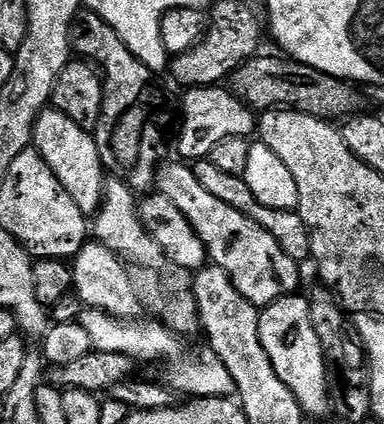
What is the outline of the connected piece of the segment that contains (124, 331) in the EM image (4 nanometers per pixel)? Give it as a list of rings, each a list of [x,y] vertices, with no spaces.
[[[96,308],[81,309],[78,323],[82,325],[90,336],[92,347],[97,352],[126,354],[133,361],[161,360],[168,371],[167,383],[176,394],[188,398],[197,396],[236,396],[236,383],[230,378],[230,370],[222,366],[222,362],[210,350],[205,356],[199,356],[187,348],[185,341],[167,326],[159,328],[156,324],[142,324],[143,322],[128,322],[112,317]]]

